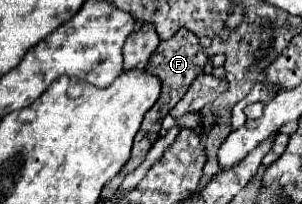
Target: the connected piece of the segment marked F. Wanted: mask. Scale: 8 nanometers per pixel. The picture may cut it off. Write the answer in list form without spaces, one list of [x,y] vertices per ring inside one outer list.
[[[178,29],[168,41],[164,41],[162,47],[158,47],[158,51],[152,53],[150,61],[146,63],[146,73],[158,75],[160,83],[162,83],[162,93],[158,97],[158,101],[150,107],[150,111],[146,113],[140,131],[134,137],[134,147],[132,147],[132,157],[128,159],[128,163],[122,167],[122,175],[130,175],[146,157],[146,153],[150,151],[150,147],[156,143],[156,139],[160,137],[160,129],[162,129],[162,119],[168,115],[168,111],[184,97],[184,93],[188,91],[188,87],[192,85],[192,81],[202,73],[204,65],[208,63],[208,57],[202,49],[202,45],[198,43],[198,37],[188,31],[188,29]]]

